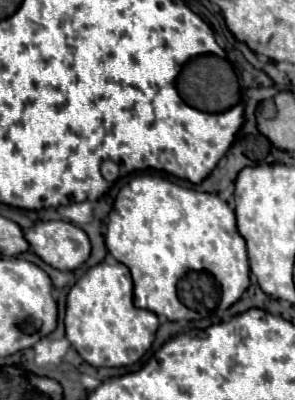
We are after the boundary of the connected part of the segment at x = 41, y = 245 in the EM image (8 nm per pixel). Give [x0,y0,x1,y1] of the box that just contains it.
[25,221,91,271]

